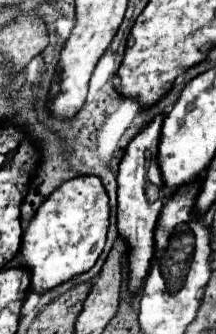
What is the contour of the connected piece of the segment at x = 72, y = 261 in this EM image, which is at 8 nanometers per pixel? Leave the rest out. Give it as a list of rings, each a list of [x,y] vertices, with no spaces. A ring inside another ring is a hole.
[[[96,176],[72,178],[50,194],[22,236],[18,266],[30,272],[30,292],[44,294],[96,264],[106,244],[108,212],[108,194]]]

